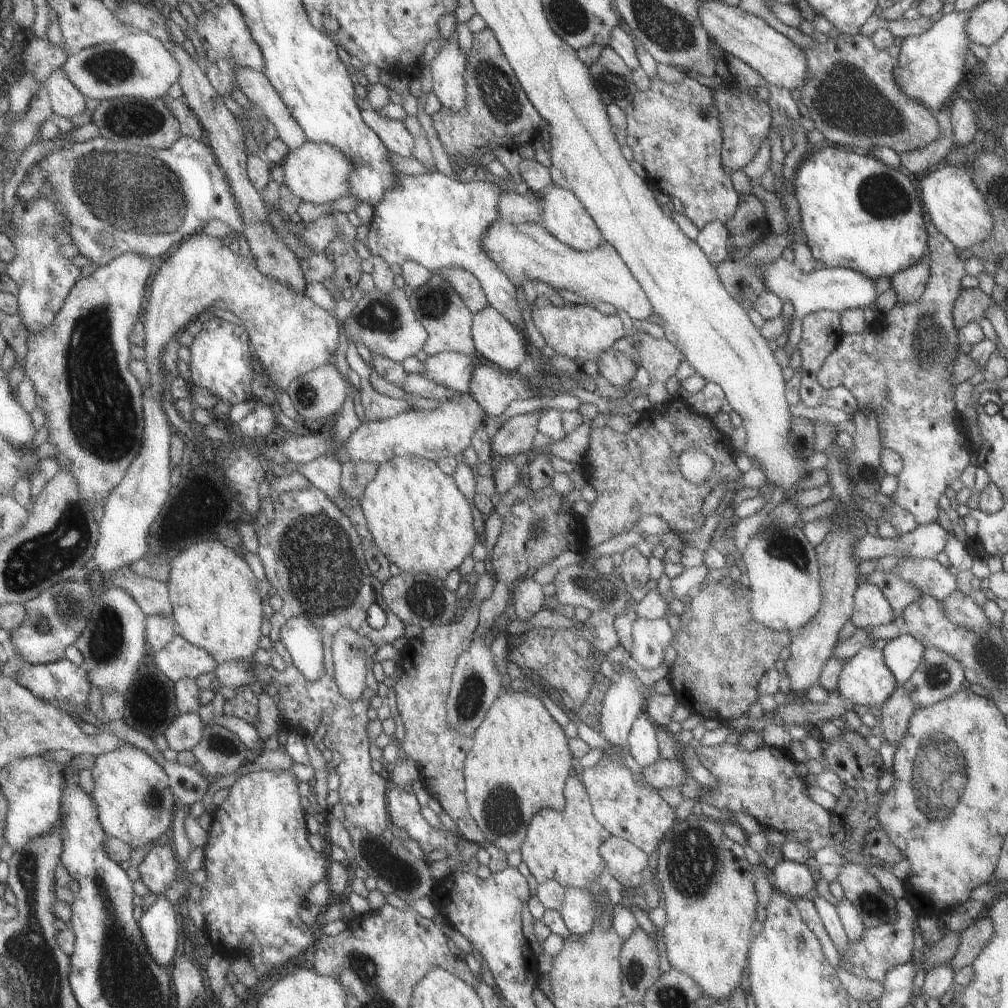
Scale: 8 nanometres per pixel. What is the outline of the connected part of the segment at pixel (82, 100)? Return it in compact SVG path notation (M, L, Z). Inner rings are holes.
M63 68L52 75L43 86L51 94L50 100L59 116L70 119L86 112L88 97L69 79Z

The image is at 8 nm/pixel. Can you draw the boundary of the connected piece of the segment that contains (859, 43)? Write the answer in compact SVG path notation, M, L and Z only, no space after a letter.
M865 32L855 35L833 33L826 44L816 43L815 48L804 48L809 75L801 86L801 100L810 110L814 126L824 135L825 144L832 144L871 154L874 147L888 147L898 154L924 148L940 136L935 112L910 100L895 83L894 67L897 65L900 47L896 44L886 50L878 50Z

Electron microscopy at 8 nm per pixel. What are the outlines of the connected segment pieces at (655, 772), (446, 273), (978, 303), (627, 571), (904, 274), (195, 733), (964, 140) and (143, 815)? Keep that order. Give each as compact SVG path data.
M658 759L649 767L643 768L645 782L658 791L661 788L670 788L676 786L681 788L685 778L688 778L688 772L681 759Z
M448 267L438 271L464 297L468 307L477 313L489 304L486 293L478 279L465 268Z
M980 287L963 289L955 300L952 311L953 321L957 329L966 326L970 321L980 321L985 316L985 310L994 301Z
M630 546L623 553L623 573L621 578L627 584L632 598L638 602L649 591L646 583L649 579L648 558L645 547Z
M927 253L927 256L920 263L897 272L891 278L891 287L898 297L898 303L907 305L917 301L922 296L929 277L928 257Z
M198 713L180 715L167 730L170 748L182 752L193 750L205 735L207 724Z
M954 97L950 105L950 120L953 126L953 135L955 138L955 146L959 151L960 148L970 145L973 142L974 135L977 133L977 116L971 104L963 97Z
M128 744L124 748L99 755L92 772L96 784L93 795L101 808L103 827L110 837L118 837L135 847L143 847L158 842L164 834L171 834L174 814L179 807L177 796L173 791L169 773L148 752Z

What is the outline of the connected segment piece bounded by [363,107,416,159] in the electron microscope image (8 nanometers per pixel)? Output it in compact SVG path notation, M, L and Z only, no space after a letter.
M373 107L363 112L366 122L382 137L391 152L408 159L416 159L414 157L416 137L410 132L405 120L391 119Z

